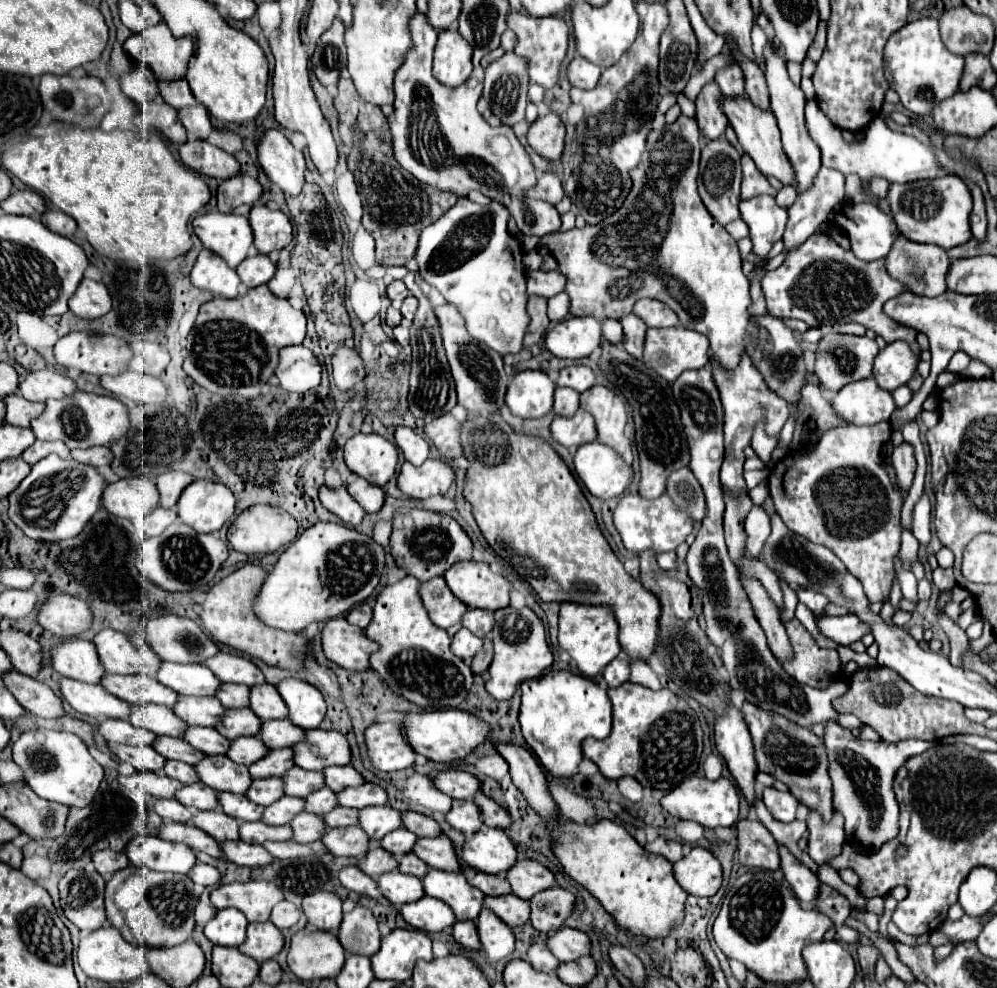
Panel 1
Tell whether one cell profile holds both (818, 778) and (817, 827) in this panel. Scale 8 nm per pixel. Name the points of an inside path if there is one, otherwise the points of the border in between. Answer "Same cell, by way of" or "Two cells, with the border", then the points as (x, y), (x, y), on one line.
Two cells, with the border (810, 809), (818, 810), (818, 813), (821, 813), (825, 820), (830, 820), (832, 818), (833, 810)

